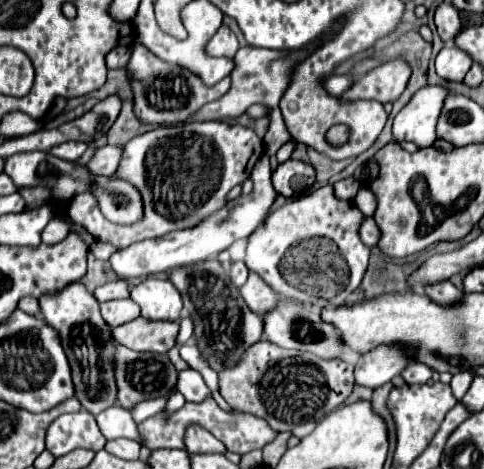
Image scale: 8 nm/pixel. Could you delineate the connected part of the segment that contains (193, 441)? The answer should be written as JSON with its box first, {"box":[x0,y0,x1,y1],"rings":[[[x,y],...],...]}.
{"box":[185,426,225,452],"rings":[[[189,426],[185,430],[185,448],[187,452],[225,452],[223,444],[201,426]]]}

